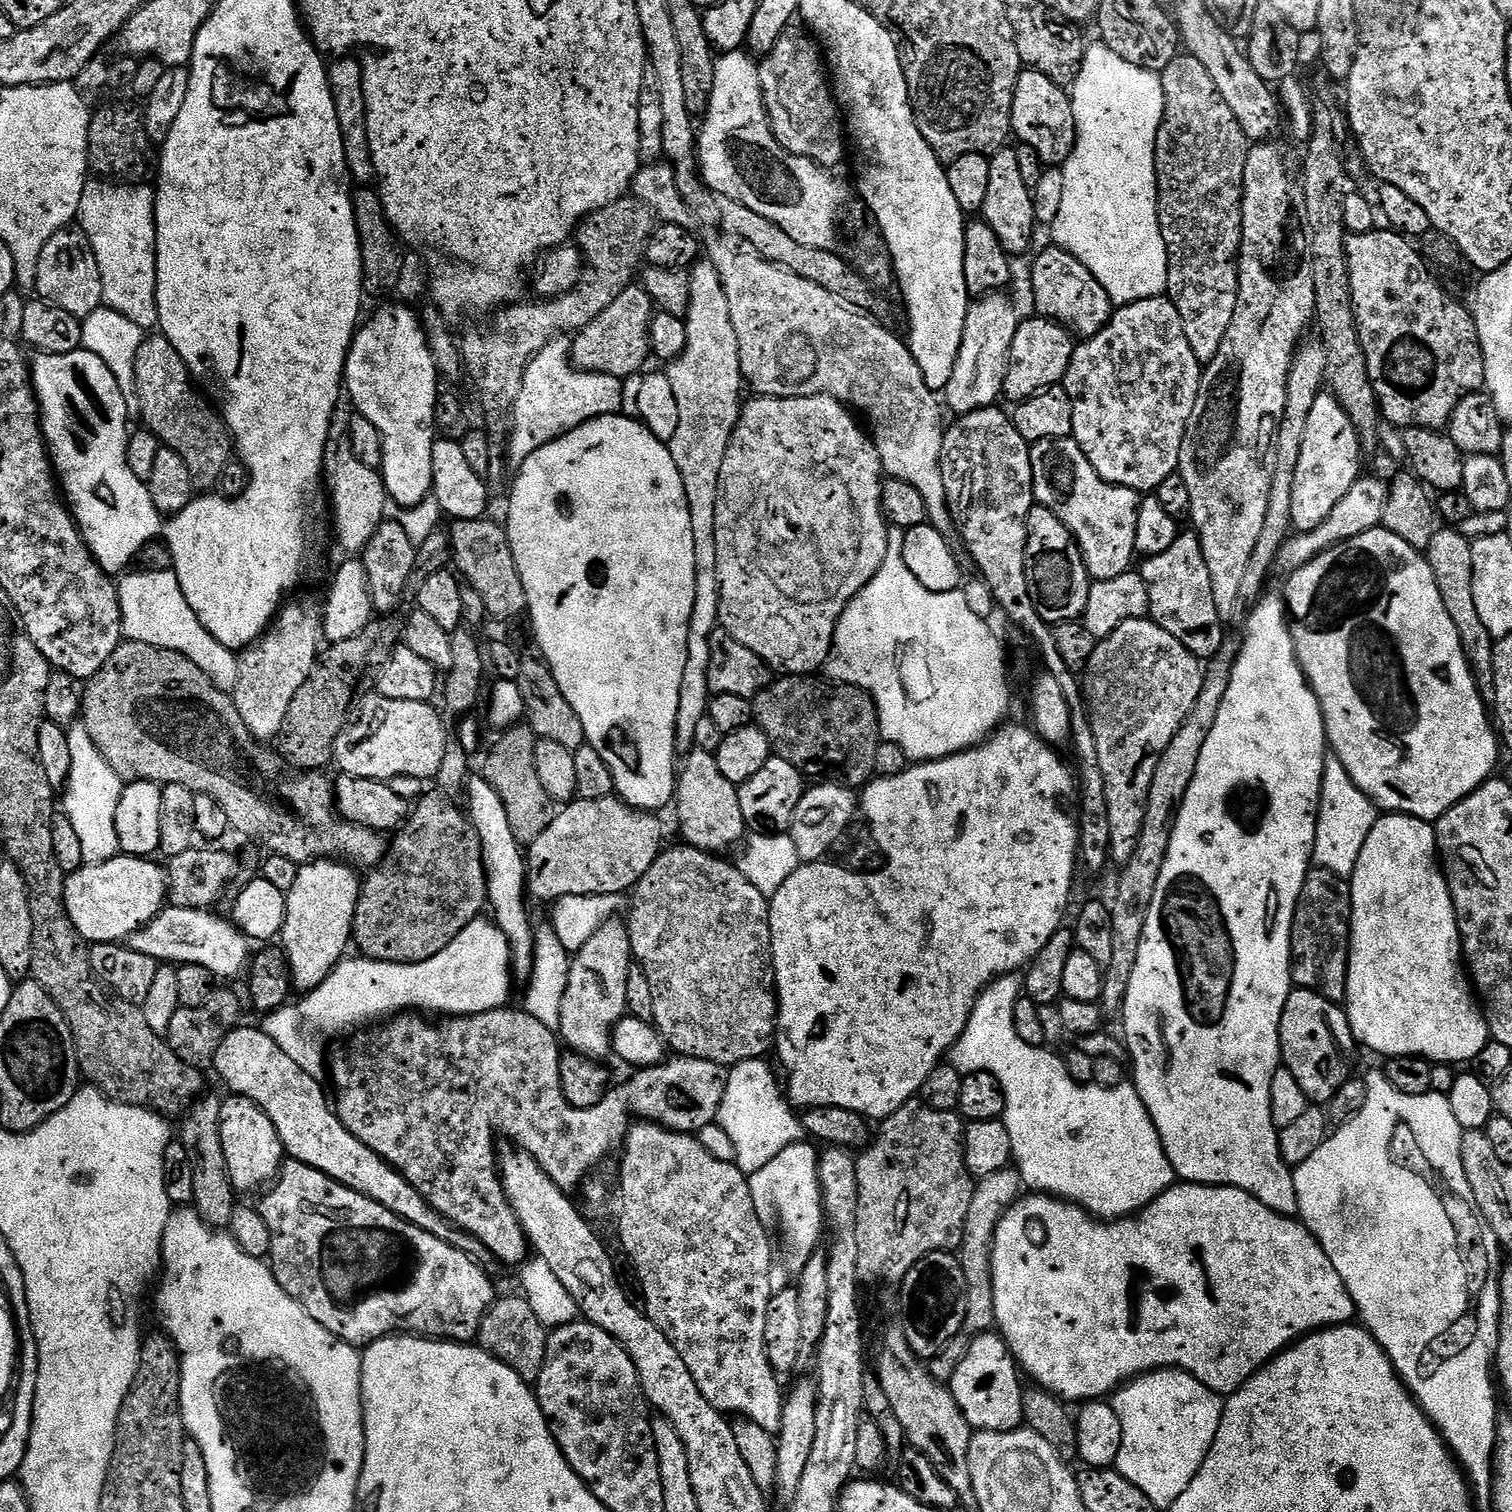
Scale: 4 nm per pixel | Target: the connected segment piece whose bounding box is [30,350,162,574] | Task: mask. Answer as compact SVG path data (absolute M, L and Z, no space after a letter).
M83 350L71 352L70 354L46 354L42 352L35 358L37 360L35 361L33 359L30 364L32 391L38 405L38 415L40 417L40 427L44 433L44 442L48 450L50 463L55 475L58 477L59 487L62 489L63 495L70 505L70 511L76 521L77 528L80 529L80 535L83 536L85 542L88 544L88 549L92 552L92 557L100 563L100 569L109 574L117 574L116 572L120 571L120 573L123 573L125 571L123 568L127 564L129 567L133 563L136 549L148 543L149 540L157 539L161 535L159 532L162 514L156 509L154 502L150 498L147 483L139 480L128 465L128 438L130 435L130 427L128 428L128 416L124 413L126 401L122 390L114 378L114 374L102 362L102 358L98 358L98 354L94 354L93 352L85 352Z

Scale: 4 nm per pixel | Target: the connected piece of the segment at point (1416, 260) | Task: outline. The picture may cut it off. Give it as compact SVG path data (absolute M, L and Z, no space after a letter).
M1373 230L1349 235L1347 242L1348 265L1350 266L1350 288L1354 298L1354 310L1356 311L1356 325L1360 330L1360 341L1364 343L1364 353L1368 362L1368 373L1372 379L1372 385L1380 399L1380 411L1383 417L1392 424L1397 424L1400 430L1409 428L1435 428L1443 429L1451 420L1456 408L1467 396L1479 393L1485 387L1484 383L1484 355L1478 338L1476 321L1473 313L1468 312L1435 280L1433 269L1427 259L1415 248L1409 237L1400 235L1395 230Z

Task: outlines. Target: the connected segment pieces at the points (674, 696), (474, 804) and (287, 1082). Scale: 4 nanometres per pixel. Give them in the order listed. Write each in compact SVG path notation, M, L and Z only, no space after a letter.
M623 414L595 416L593 420L587 420L582 426L564 432L556 440L551 440L546 446L534 450L534 454L530 454L530 458L522 461L515 469L515 472L516 481L512 484L512 497L507 497L506 500L508 505L506 531L510 542L510 550L514 554L514 566L522 578L522 590L526 594L526 602L528 603L526 612L527 615L532 615L532 632L536 635L537 646L540 647L541 653L539 652L539 655L551 670L554 682L558 682L558 690L562 690L566 702L570 702L570 706L574 706L574 714L578 714L578 722L582 722L585 741L590 746L594 746L594 750L598 750L598 754L602 754L606 766L610 766L610 774L614 778L614 786L616 787L615 795L623 800L625 804L630 805L632 808L640 808L643 812L655 813L656 808L664 808L667 804L669 807L673 803L676 794L676 777L678 775L676 719L678 718L678 702L682 690L682 670L686 670L688 623L690 622L690 614L694 610L694 578L696 577L694 574L694 530L690 530L690 510L686 502L686 490L682 490L682 474L678 474L678 466L674 466L674 458L670 454L667 443L654 438L654 434L650 434L650 430L646 430L646 426L641 424L639 419Z
M482 774L469 775L462 796L468 799L466 815L480 839L484 874L488 883L487 907L490 912L492 908L494 923L504 931L511 947L510 967L513 977L517 981L527 981L531 977L532 960L536 956L536 938L534 924L528 921L528 908L524 905L528 876L525 849L514 838L514 830L510 830L510 817L506 814L502 798L498 798L498 790L494 790L494 786L490 786Z
M237 1026L222 1038L222 1042L216 1051L214 1069L224 1079L224 1084L229 1093L250 1098L257 1108L264 1111L274 1122L274 1126L280 1135L280 1141L285 1153L291 1159L302 1162L322 1174L326 1174L331 1180L338 1181L342 1186L386 1206L395 1216L400 1216L406 1222L426 1230L426 1234L434 1234L434 1238L442 1238L450 1246L462 1250L467 1256L471 1256L477 1262L489 1259L489 1254L470 1234L453 1228L442 1214L435 1212L406 1182L401 1172L391 1168L387 1162L374 1150L370 1150L346 1126L336 1115L333 1105L324 1097L324 1088L321 1081L315 1076L306 1074L274 1038L265 1034L263 1027L244 1028Z

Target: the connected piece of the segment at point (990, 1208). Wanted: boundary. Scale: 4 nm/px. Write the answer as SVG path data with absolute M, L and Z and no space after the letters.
M1009 1166L976 1180L974 1198L970 1198L970 1210L966 1214L966 1226L962 1230L962 1242L958 1249L962 1274L966 1277L966 1318L962 1318L962 1330L958 1330L958 1334L954 1334L954 1338L950 1338L946 1346L942 1346L942 1350L933 1360L927 1361L928 1373L935 1380L951 1381L954 1370L958 1370L958 1362L962 1362L962 1358L966 1358L966 1350L970 1350L970 1342L974 1342L974 1338L978 1338L984 1332L993 1331L996 1315L992 1278L992 1239L1005 1210L1016 1203L1021 1195L1022 1181L1015 1167Z

